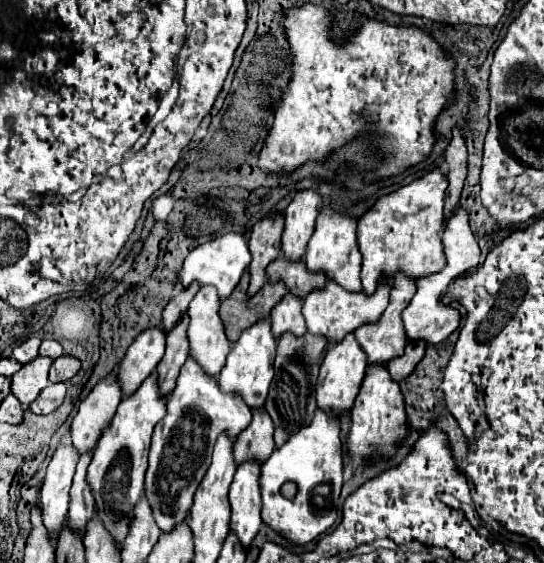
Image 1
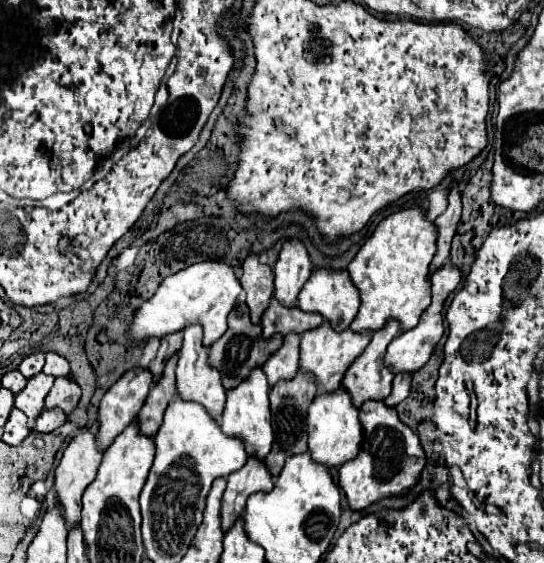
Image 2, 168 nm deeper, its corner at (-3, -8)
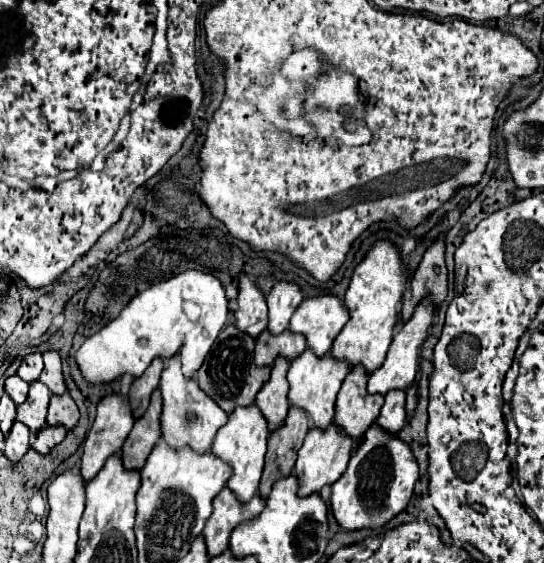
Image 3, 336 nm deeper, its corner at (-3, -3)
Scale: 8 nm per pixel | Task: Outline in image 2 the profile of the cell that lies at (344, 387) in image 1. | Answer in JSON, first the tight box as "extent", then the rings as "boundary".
{"extent":[307,389,363,469],"boundary":[[[337,389],[333,397],[321,397],[317,395],[309,407],[307,415],[307,445],[309,445],[309,455],[315,463],[335,469],[341,467],[343,463],[351,461],[357,457],[361,451],[361,441],[363,441],[363,429],[359,425],[359,411],[353,409],[353,403],[349,401],[349,393],[345,389]]]}

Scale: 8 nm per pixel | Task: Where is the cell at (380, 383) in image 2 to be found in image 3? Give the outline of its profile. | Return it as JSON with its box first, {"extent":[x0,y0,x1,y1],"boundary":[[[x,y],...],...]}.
{"extent":[335,368,383,440],"boundary":[[[361,368],[349,372],[335,404],[335,424],[339,424],[353,440],[363,438],[383,406],[383,396],[369,396],[367,380],[369,376],[365,376]]]}

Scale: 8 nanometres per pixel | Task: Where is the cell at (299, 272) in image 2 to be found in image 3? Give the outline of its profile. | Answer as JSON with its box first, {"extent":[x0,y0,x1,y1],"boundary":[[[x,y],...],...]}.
{"extent":[267,282,303,334],"boundary":[[[275,282],[275,286],[267,294],[269,330],[273,334],[287,330],[291,314],[295,312],[295,308],[301,300],[303,300],[303,294],[301,294],[299,284],[295,284],[295,282]]]}

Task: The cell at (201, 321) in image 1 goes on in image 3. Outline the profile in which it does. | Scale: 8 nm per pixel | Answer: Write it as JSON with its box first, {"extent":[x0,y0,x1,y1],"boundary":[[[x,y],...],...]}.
{"extent":[159,356,227,452],"boundary":[[[171,356],[169,360],[165,360],[159,388],[163,394],[161,432],[163,432],[165,440],[173,448],[189,444],[197,452],[209,450],[217,430],[227,422],[227,414],[221,410],[221,406],[215,400],[209,400],[209,396],[205,396],[205,392],[201,392],[195,378],[185,380],[185,374],[181,372],[181,356]]]}

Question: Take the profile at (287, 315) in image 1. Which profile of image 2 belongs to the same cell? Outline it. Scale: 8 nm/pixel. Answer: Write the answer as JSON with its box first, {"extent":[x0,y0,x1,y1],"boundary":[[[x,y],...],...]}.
{"extent":[263,337,301,387],"boundary":[[[285,337],[281,349],[263,365],[263,373],[267,375],[269,387],[275,387],[279,381],[289,381],[295,377],[299,339],[301,337]]]}

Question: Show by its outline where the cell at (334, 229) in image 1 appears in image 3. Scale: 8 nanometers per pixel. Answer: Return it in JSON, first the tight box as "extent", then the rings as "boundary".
{"extent":[289,294,349,356],"boundary":[[[323,294],[305,298],[289,322],[291,332],[301,332],[307,336],[307,346],[313,348],[317,356],[329,352],[335,336],[341,332],[349,320],[349,310],[339,296]]]}

